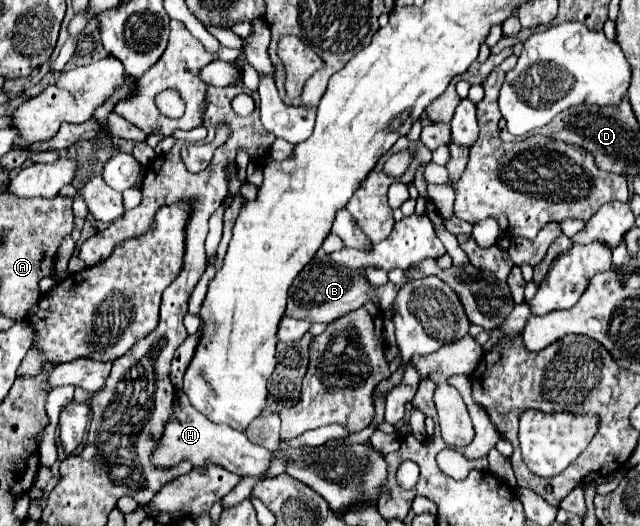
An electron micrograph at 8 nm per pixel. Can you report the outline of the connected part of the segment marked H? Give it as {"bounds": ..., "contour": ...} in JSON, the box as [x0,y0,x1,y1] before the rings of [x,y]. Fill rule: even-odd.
{"bounds":[152,394,272,478],"contour":[[[178,394],[172,422],[168,422],[168,428],[164,430],[162,442],[152,456],[152,462],[156,466],[168,468],[182,460],[190,460],[194,466],[200,466],[206,462],[216,462],[216,464],[224,466],[226,470],[238,474],[240,478],[248,478],[248,476],[256,478],[256,476],[266,476],[266,472],[272,464],[272,452],[262,446],[252,444],[244,432],[238,432],[224,424],[210,422],[208,418],[204,418],[204,414],[194,410],[194,406],[188,402],[188,398],[184,398],[184,394]]]}

